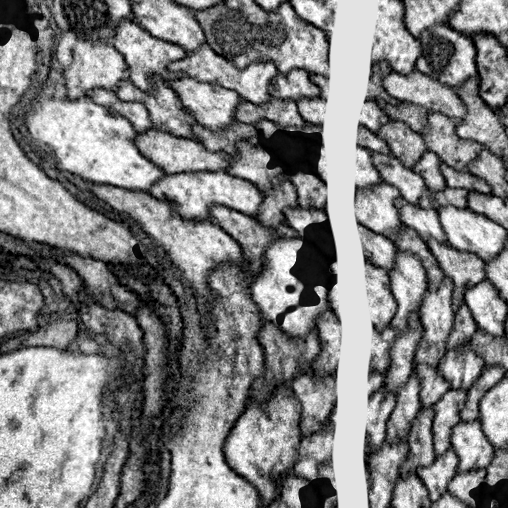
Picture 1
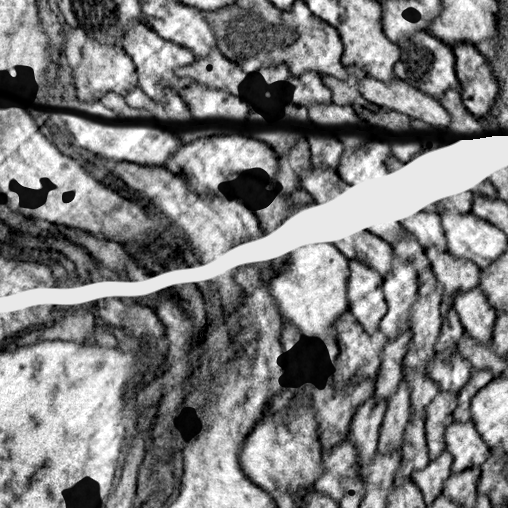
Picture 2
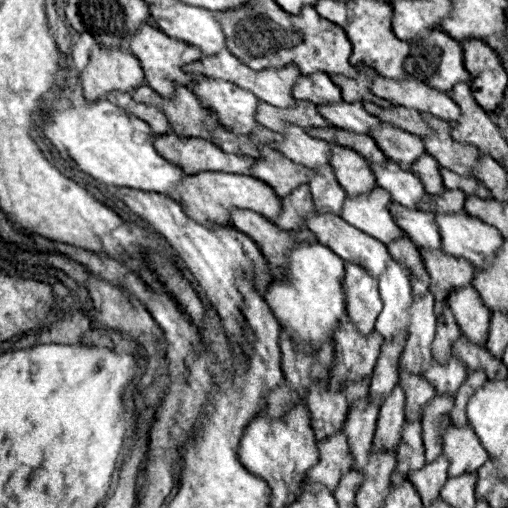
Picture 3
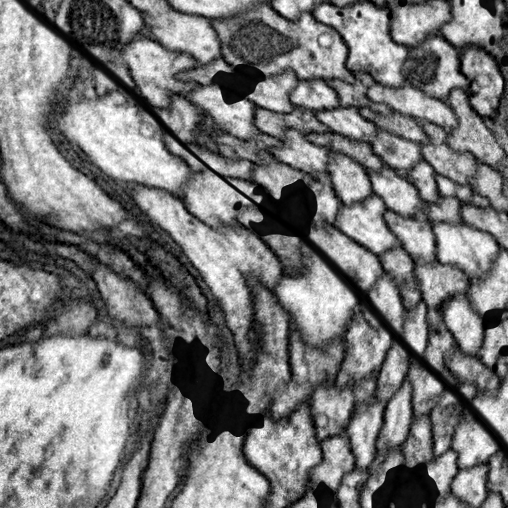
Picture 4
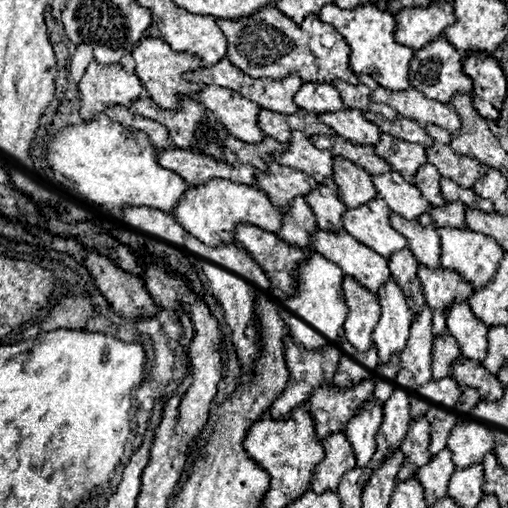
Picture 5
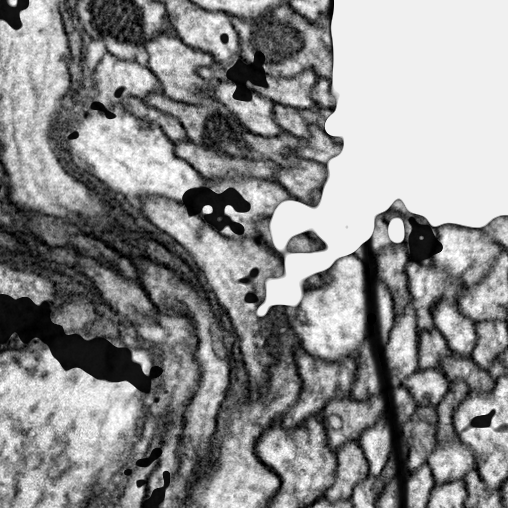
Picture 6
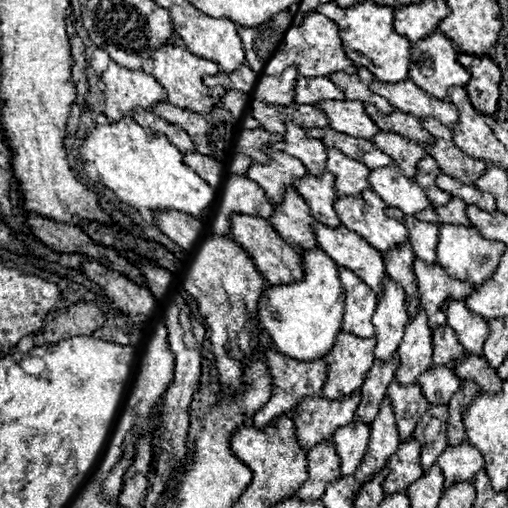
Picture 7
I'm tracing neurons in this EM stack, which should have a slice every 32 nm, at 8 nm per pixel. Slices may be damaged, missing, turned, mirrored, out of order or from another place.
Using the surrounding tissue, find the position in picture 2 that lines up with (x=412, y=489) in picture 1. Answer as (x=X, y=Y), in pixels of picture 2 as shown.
(x=406, y=493)

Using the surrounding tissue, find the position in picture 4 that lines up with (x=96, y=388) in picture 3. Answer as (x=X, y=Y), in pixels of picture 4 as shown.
(x=100, y=385)

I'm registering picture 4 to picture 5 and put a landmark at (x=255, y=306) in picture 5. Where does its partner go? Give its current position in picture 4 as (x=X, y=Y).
(x=257, y=309)

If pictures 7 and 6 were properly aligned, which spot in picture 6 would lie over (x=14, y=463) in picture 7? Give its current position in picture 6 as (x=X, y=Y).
(x=9, y=456)

